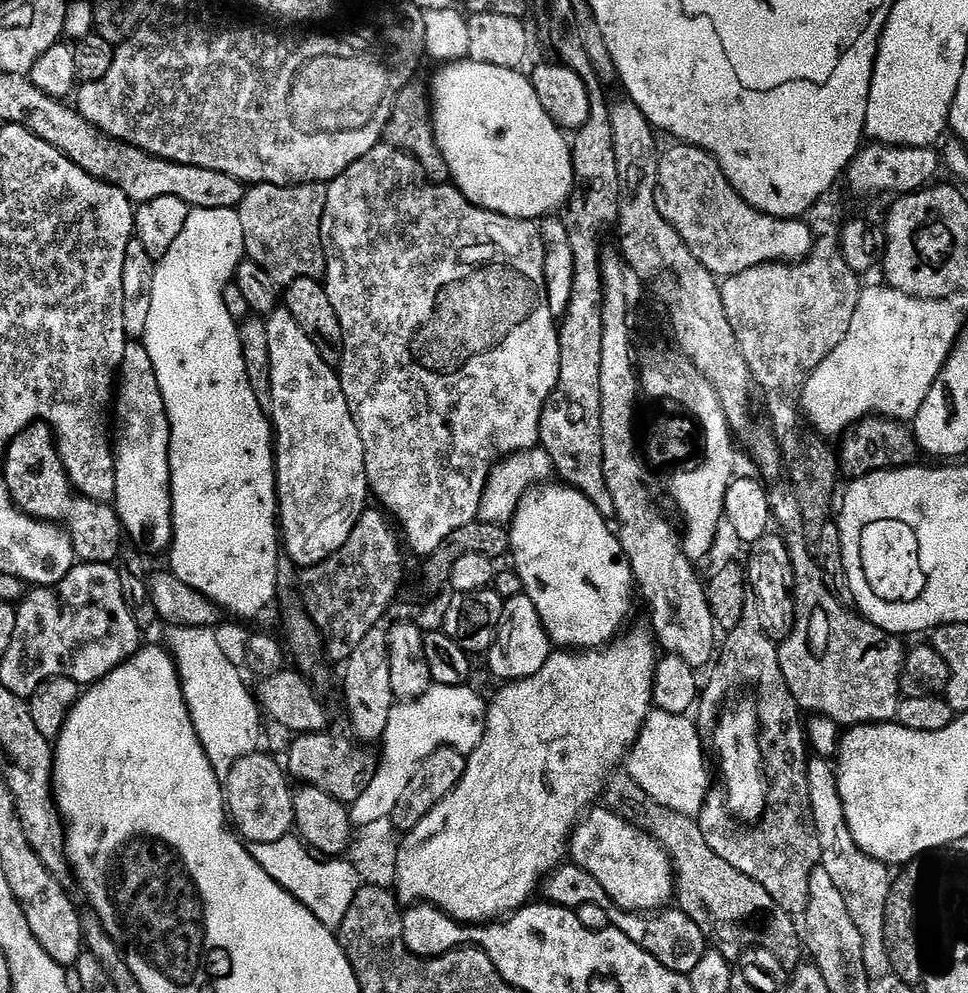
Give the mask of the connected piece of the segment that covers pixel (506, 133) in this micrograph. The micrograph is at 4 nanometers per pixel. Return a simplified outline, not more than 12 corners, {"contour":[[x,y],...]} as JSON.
{"contour":[[523,71],[430,79],[436,148],[472,204],[515,220],[572,192],[567,135]]}

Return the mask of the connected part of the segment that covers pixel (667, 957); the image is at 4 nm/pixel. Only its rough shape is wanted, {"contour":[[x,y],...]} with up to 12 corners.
{"contour":[[571,862],[548,873],[542,892],[606,910],[666,970],[690,973],[709,941],[679,907],[628,912]]}

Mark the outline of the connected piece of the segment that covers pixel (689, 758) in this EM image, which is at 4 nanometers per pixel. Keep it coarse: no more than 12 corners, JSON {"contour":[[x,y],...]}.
{"contour":[[649,712],[626,772],[696,818],[710,785],[702,732]]}

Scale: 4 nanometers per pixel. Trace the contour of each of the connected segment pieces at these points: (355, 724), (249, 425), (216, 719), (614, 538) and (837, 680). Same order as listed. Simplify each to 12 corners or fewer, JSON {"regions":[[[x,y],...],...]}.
{"regions":[[[387,631],[343,661],[344,704],[361,745],[383,741],[390,710]],[[235,208],[155,261],[170,570],[252,618],[282,555],[274,433],[223,288]],[[209,628],[168,630],[217,776],[262,744],[262,713]],[[563,482],[531,488],[510,560],[549,640],[603,648],[632,608],[619,535]],[[773,491],[796,621],[779,641],[801,711],[842,728],[898,715],[906,644],[841,604]]]}

